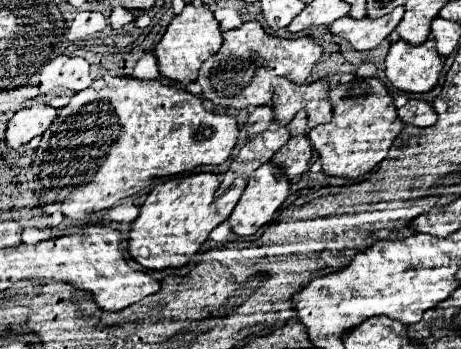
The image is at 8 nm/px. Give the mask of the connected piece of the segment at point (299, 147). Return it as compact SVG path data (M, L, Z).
M300 137L300 139L290 139L274 157L272 157L272 163L284 171L286 179L294 179L294 177L300 177L302 173L308 171L308 165L310 165L310 159L312 159L312 145L306 137Z

